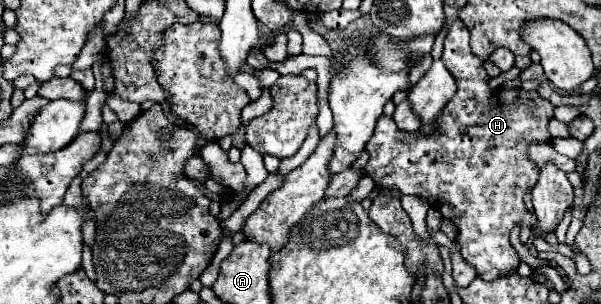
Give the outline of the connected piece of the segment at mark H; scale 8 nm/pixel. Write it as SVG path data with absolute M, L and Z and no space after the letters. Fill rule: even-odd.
M446 19L448 33L444 39L444 53L442 61L452 73L458 91L456 95L448 101L444 107L440 119L436 119L436 135L430 137L420 137L418 133L414 135L404 135L398 131L396 123L382 115L376 123L374 135L366 143L366 151L370 155L364 173L374 179L376 185L384 189L398 189L402 195L416 195L426 199L434 209L442 213L442 217L450 219L458 227L458 237L460 241L460 253L468 265L472 265L478 273L480 279L492 281L502 275L510 275L516 271L520 259L514 247L508 241L510 229L518 225L530 225L534 227L536 215L528 213L524 205L524 195L534 187L538 179L538 169L536 165L528 159L528 145L532 141L540 141L540 127L548 127L548 121L552 119L554 107L550 101L542 99L536 91L524 91L524 89L498 89L490 91L490 77L486 69L482 67L482 61L476 59L470 51L470 33L466 25L460 19Z

